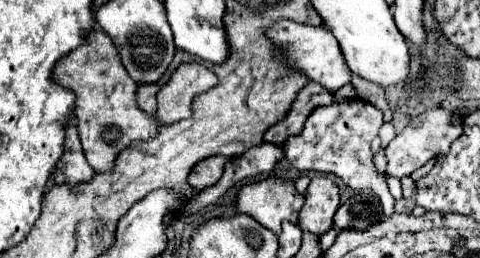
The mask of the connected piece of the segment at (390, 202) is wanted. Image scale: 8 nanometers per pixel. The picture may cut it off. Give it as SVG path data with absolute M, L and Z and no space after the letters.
M359 97L341 103L335 101L331 105L319 105L307 117L303 131L283 143L285 159L299 171L335 173L345 181L347 187L355 191L375 191L384 216L391 217L395 213L395 197L389 193L387 173L377 171L371 153L371 141L379 135L381 125L383 113Z

